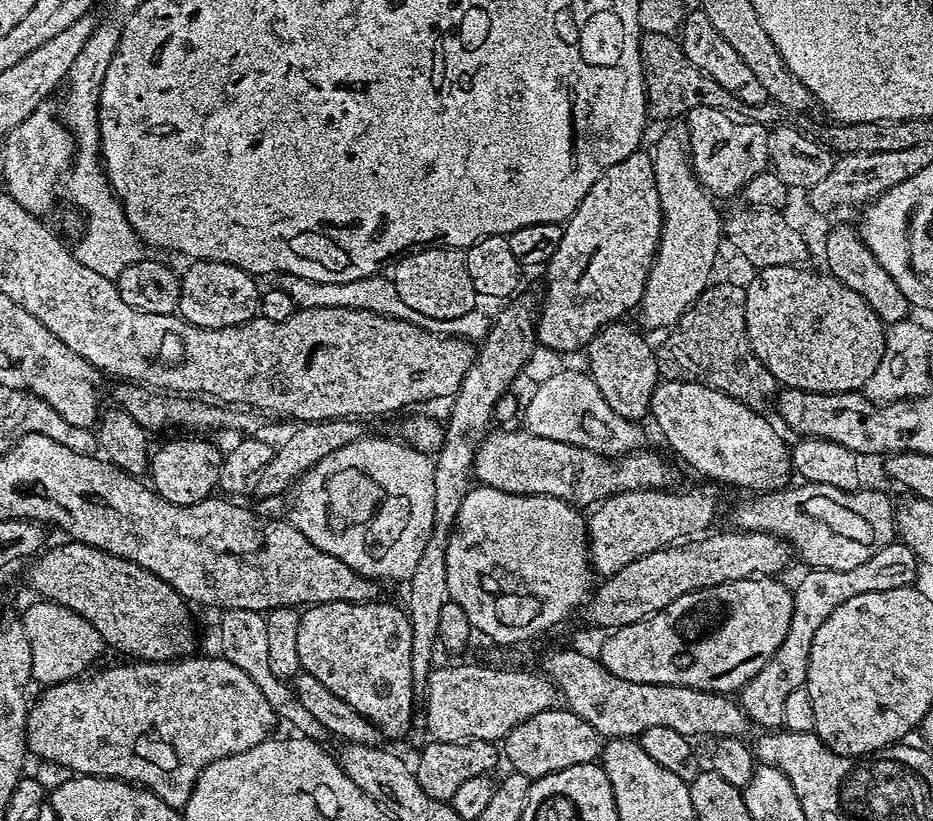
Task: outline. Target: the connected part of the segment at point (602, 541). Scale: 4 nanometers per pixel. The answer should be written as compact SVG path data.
M712 482L700 483L704 484L688 488L685 492L647 488L619 492L599 501L591 509L592 517L589 515L586 520L593 569L601 577L607 578L646 554L703 533L703 528L716 516L717 485Z

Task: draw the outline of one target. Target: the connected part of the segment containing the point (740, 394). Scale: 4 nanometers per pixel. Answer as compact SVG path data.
M713 283L711 286L704 289L704 293L698 297L696 301L689 306L686 311L682 314L679 324L675 325L667 333L668 336L664 340L664 345L659 345L658 348L658 359L660 361L660 374L665 380L688 380L689 378L700 378L700 384L705 382L712 382L712 388L714 385L722 386L722 390L726 390L726 395L730 398L734 398L738 402L748 405L749 408L754 408L757 410L764 410L764 407L771 405L775 401L778 395L778 385L774 374L770 374L770 370L766 370L764 363L760 361L758 357L754 354L754 350L750 346L748 341L748 335L746 334L746 294L744 293L744 288L741 285L736 284L716 284Z

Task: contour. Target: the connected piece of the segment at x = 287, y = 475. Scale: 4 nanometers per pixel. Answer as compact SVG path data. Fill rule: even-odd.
M355 419L347 420L305 420L297 423L296 428L273 451L270 462L262 466L255 480L252 481L251 491L256 491L260 496L276 496L279 492L287 493L290 485L306 470L314 467L326 454L334 454L334 450L340 450L350 442L361 439L362 431Z

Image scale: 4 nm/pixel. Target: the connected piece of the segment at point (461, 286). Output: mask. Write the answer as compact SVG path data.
M424 246L401 255L395 264L390 279L409 313L417 312L428 320L460 320L478 303L474 282L470 282L470 270L466 270L466 255L461 249Z

